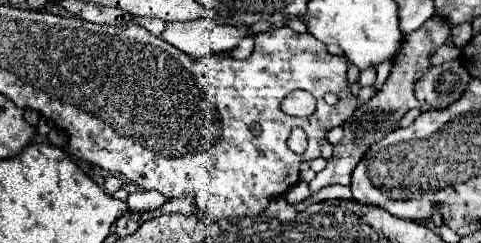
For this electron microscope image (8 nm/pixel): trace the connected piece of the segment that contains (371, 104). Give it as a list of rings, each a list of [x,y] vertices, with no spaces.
[[[432,17],[420,29],[416,29],[416,31],[412,31],[404,37],[404,45],[400,45],[400,49],[396,53],[396,63],[394,63],[392,73],[390,73],[388,81],[384,83],[384,87],[364,107],[358,107],[356,113],[342,125],[344,139],[338,145],[334,145],[334,155],[328,159],[328,165],[324,167],[324,171],[316,173],[316,177],[310,181],[310,191],[312,193],[316,193],[318,189],[328,187],[328,185],[350,185],[352,169],[356,167],[360,157],[364,157],[364,153],[370,149],[370,145],[374,141],[380,141],[390,131],[394,131],[398,127],[400,119],[410,109],[420,107],[420,103],[414,97],[414,83],[424,71],[428,71],[430,55],[440,45],[446,43],[448,35],[450,35],[450,27],[442,19]]]

